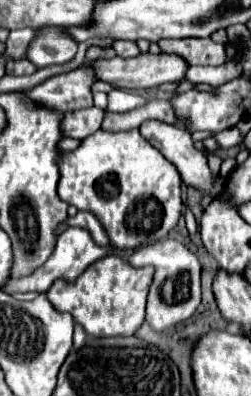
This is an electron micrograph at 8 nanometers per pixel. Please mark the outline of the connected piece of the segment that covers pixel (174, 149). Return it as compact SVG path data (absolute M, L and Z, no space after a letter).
M159 119L143 121L143 123L139 125L139 131L141 131L141 135L143 135L151 145L155 145L155 149L159 149L159 151L179 169L179 173L181 173L181 177L183 177L183 181L185 181L187 185L193 185L193 187L201 189L203 193L209 191L209 193L213 193L213 197L219 197L219 195L225 191L225 189L223 189L223 181L217 181L217 183L213 181L213 175L211 175L209 165L207 165L207 157L205 157L203 151L197 151L197 149L193 147L193 141L191 141L191 135L189 135L189 133L185 133L183 129L179 129L179 127L171 125L171 123L159 121Z

